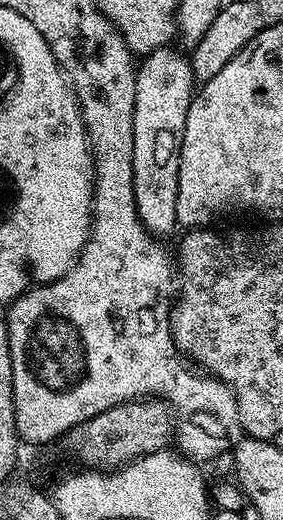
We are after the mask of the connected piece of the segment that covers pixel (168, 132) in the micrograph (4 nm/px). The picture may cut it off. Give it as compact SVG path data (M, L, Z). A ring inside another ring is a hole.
M168 46L159 48L153 54L142 57L135 73L135 85L137 94L135 95L135 109L133 110L133 186L135 187L135 205L137 214L141 222L146 226L147 231L156 238L164 238L177 228L177 182L179 181L179 151L183 148L183 135L185 134L185 122L189 114L191 97L197 88L197 81L194 72L191 71L191 61L186 55L175 56L174 47Z

